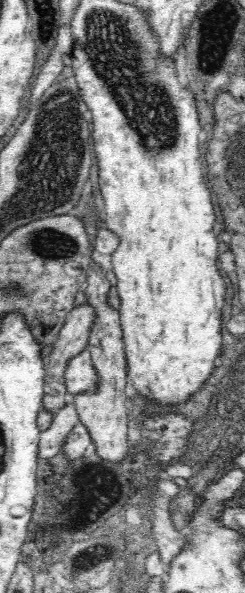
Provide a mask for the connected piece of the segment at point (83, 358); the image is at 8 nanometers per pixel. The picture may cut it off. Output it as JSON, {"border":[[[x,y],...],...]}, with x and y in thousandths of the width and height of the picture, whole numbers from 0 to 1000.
{"border":[[[359,590],[298,600],[273,610],[261,627],[269,658],[290,668],[388,663],[400,658],[404,632],[380,619],[380,609]]]}

